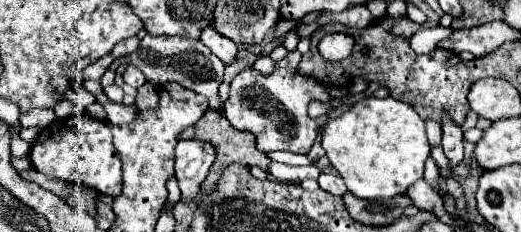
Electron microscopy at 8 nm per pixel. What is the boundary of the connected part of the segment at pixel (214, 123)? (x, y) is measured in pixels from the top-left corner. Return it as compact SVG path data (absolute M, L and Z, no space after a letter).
M211 108L205 110L205 114L201 116L201 120L199 120L197 124L189 126L189 128L181 134L181 138L205 140L205 142L211 142L211 144L215 146L217 158L215 158L209 174L207 174L207 180L203 180L203 184L201 184L201 192L203 192L203 194L209 194L209 192L213 192L213 190L217 188L217 182L219 182L219 178L223 176L223 170L225 170L229 164L233 164L233 162L241 162L241 164L245 164L245 166L249 166L249 168L251 168L251 166L261 166L263 170L267 170L267 166L269 166L269 162L271 162L271 160L267 158L267 154L263 154L263 152L257 150L256 137L253 136L251 132L235 130L221 112L211 110Z

